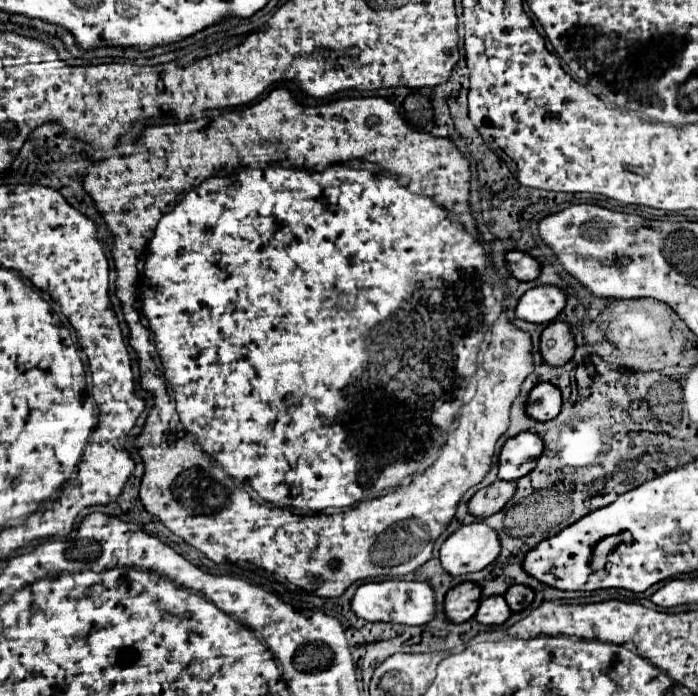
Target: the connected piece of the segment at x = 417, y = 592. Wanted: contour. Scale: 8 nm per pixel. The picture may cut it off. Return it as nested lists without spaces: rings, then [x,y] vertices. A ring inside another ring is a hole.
[[[420,581],[364,583],[356,589],[350,607],[356,613],[356,617],[360,617],[364,621],[424,625],[434,617],[434,593],[428,583],[420,583]]]

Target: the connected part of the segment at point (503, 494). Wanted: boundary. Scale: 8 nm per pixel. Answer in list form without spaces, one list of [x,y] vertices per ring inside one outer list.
[[[494,481],[492,485],[474,493],[474,497],[468,501],[468,511],[476,519],[486,519],[498,513],[512,499],[514,489],[514,481]]]

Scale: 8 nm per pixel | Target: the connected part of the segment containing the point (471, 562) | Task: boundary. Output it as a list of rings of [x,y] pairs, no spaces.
[[[484,523],[464,525],[440,547],[440,563],[452,577],[482,571],[500,553],[500,539]]]

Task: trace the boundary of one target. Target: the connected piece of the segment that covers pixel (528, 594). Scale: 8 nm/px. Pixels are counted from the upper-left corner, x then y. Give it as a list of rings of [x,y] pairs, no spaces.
[[[514,585],[514,587],[510,587],[510,589],[506,591],[504,599],[506,599],[508,607],[510,607],[514,613],[520,613],[522,609],[526,609],[526,607],[532,603],[534,591],[532,591],[530,587],[524,587],[524,585]]]

